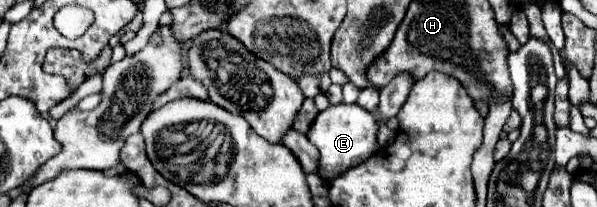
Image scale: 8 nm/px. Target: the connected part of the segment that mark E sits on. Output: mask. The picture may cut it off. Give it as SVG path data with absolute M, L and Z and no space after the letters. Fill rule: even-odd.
M332 85L326 93L326 97L330 99L330 107L320 111L316 115L316 119L312 121L306 137L312 141L312 145L316 145L316 149L320 151L320 163L318 163L318 177L324 179L326 183L334 181L340 173L344 173L346 169L350 169L352 165L362 163L364 159L368 159L374 151L376 151L376 131L378 131L378 123L374 119L372 113L364 111L362 107L348 105L342 103L342 87L340 85Z

